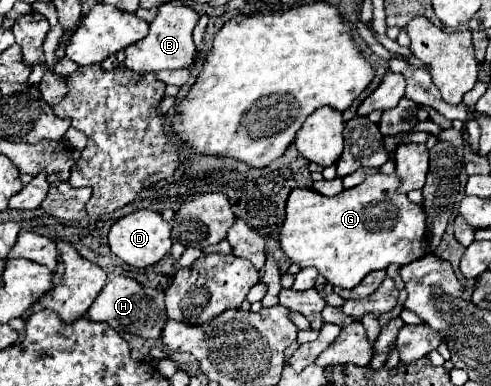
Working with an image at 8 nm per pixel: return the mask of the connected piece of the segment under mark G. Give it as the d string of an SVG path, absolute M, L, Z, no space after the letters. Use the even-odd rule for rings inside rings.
M375 173L357 187L325 197L313 189L293 189L279 233L281 251L295 265L315 267L333 287L353 289L361 279L387 265L405 265L425 255L423 209L397 193L397 177Z

